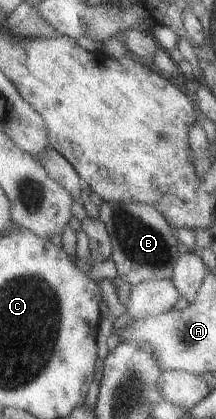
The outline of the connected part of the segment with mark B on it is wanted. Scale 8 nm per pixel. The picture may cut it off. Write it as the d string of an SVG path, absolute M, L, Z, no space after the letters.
M108 202L99 206L99 219L110 235L111 257L118 275L129 282L131 288L143 280L171 279L180 252L177 234L168 221L152 205L137 202Z

